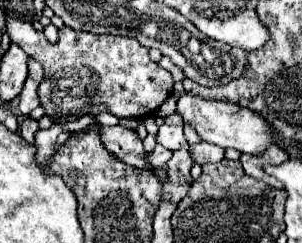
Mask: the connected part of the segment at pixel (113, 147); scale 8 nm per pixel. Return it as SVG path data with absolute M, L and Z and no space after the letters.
M100 127L100 139L102 145L122 163L134 165L134 167L148 167L152 169L150 163L146 163L146 151L142 147L142 139L138 137L136 131L126 129L126 127Z

